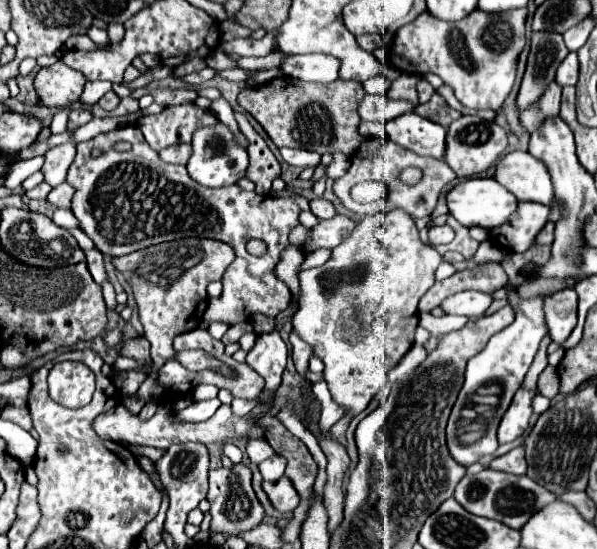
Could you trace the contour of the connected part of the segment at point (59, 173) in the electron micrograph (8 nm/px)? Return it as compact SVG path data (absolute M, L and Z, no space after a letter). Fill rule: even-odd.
M59 144L55 148L51 148L45 154L45 162L43 162L43 176L45 182L49 186L59 186L61 182L65 182L67 176L67 168L75 158L75 144Z

